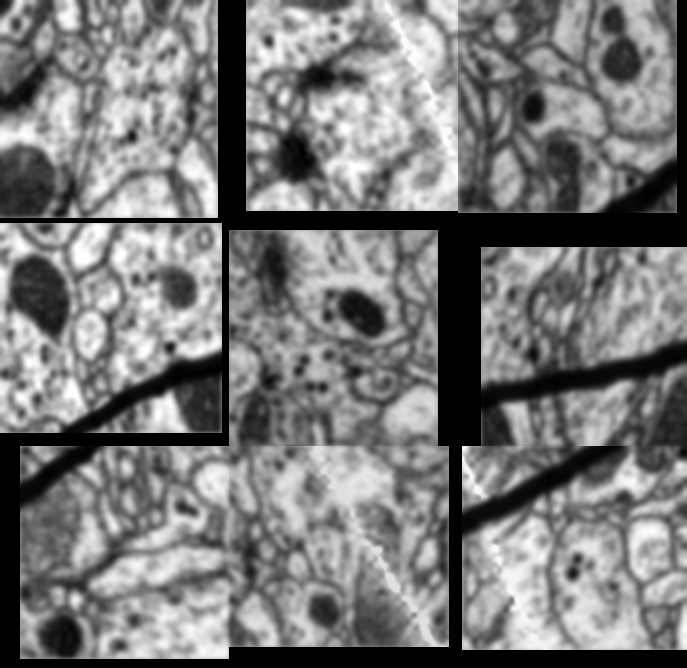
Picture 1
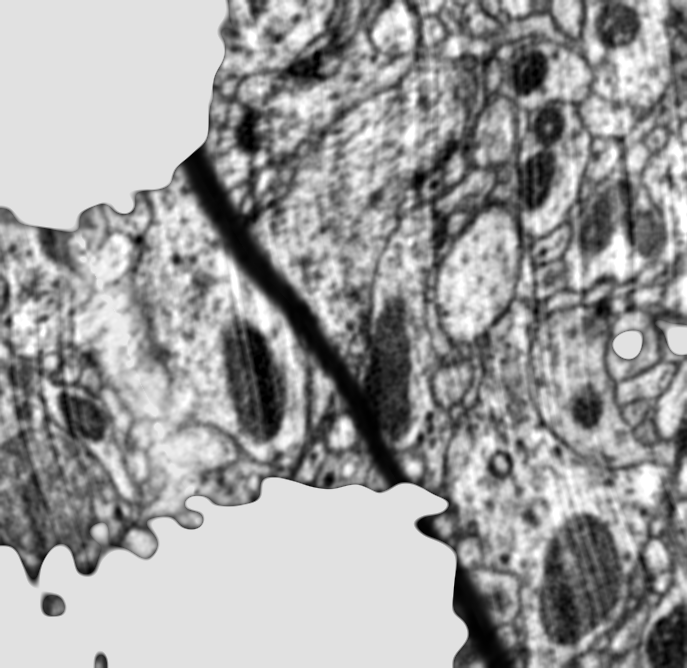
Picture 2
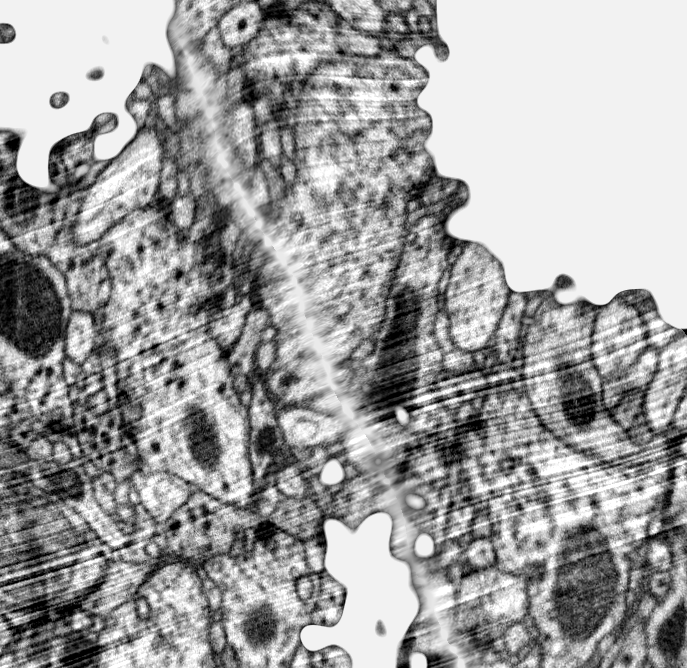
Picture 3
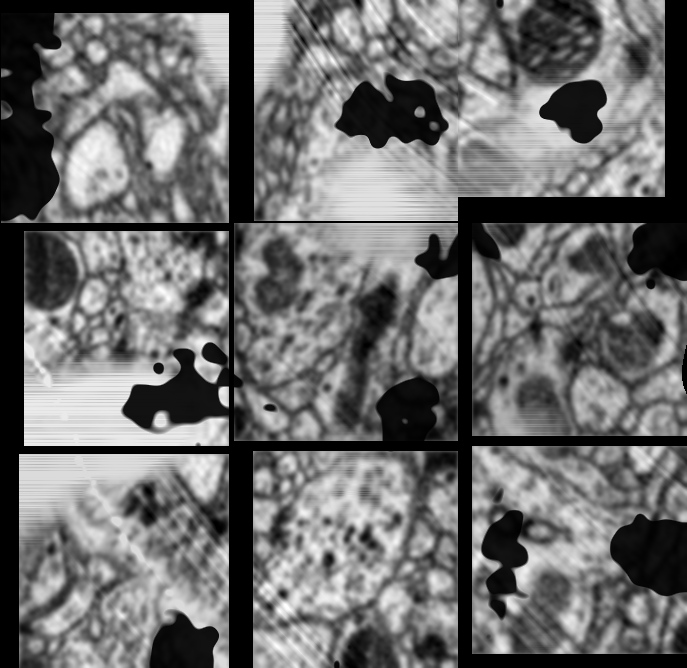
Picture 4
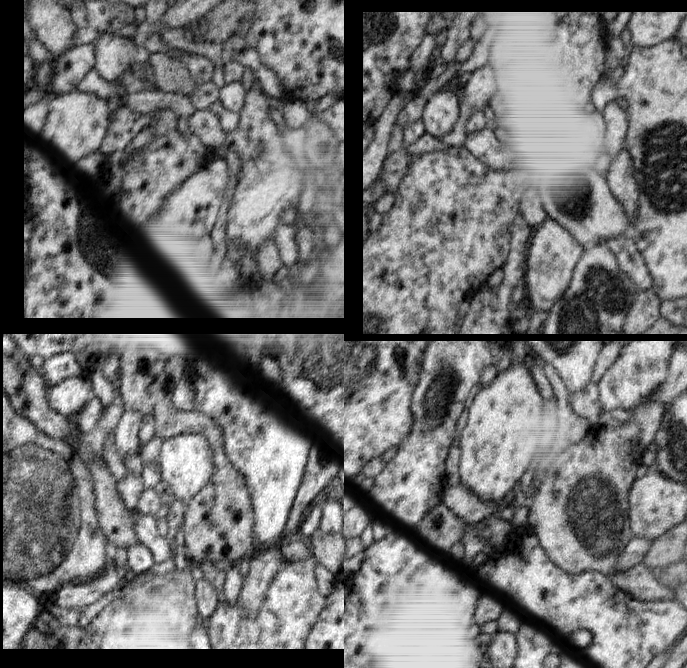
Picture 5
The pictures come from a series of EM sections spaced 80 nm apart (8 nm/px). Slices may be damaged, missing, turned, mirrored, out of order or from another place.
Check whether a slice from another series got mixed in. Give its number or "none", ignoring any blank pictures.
none

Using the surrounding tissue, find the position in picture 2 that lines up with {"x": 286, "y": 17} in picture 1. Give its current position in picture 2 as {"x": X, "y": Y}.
{"x": 253, "y": 23}

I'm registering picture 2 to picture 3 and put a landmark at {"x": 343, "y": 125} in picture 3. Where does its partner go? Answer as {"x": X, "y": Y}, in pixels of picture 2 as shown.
{"x": 355, "y": 142}

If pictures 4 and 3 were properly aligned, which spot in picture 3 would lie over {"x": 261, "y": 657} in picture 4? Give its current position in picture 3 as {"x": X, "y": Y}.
{"x": 333, "y": 667}

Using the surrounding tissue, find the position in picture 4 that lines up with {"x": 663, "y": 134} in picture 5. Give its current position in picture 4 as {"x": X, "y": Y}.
{"x": 547, "y": 6}

